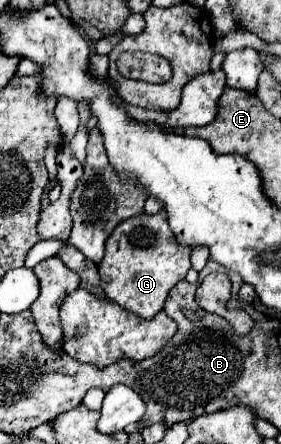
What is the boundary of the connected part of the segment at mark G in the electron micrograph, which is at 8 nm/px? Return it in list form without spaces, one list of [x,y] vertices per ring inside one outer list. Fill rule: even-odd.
[[[165,212],[141,214],[121,222],[105,244],[105,258],[99,264],[101,288],[109,300],[141,318],[153,318],[163,310],[169,290],[181,282],[191,268],[191,250],[175,242]],[[169,258],[169,264],[165,262]]]

